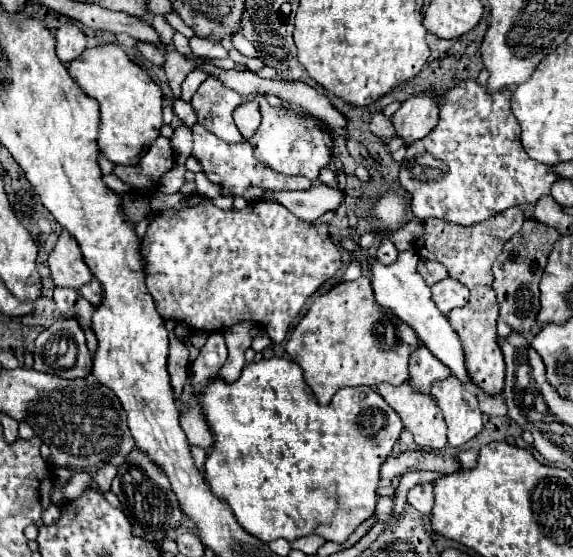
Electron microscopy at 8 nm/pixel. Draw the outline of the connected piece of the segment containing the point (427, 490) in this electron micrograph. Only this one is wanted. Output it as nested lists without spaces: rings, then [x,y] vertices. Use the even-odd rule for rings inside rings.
[[[418,484],[408,492],[408,504],[420,510],[422,514],[430,514],[434,506],[434,492],[432,484]]]

